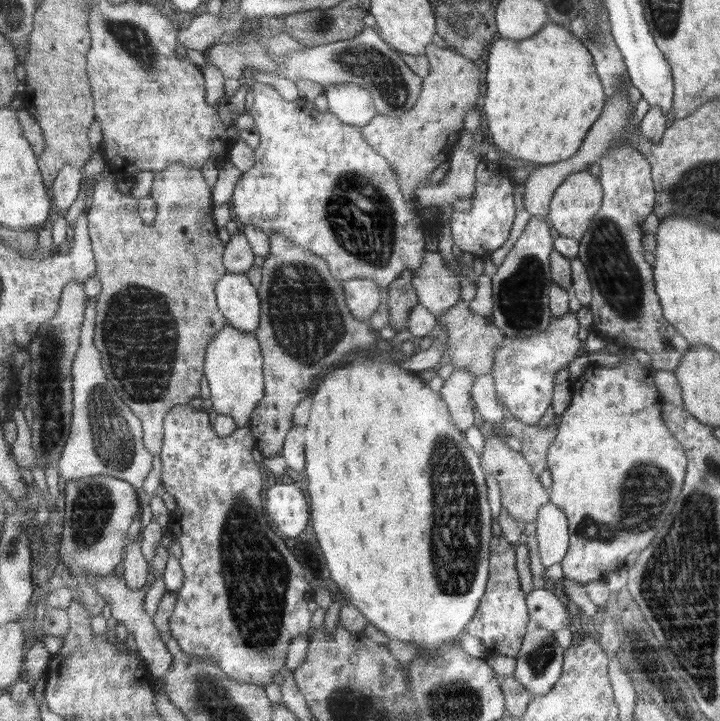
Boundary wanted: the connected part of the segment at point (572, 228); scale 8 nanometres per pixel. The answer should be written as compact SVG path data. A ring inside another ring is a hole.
M583 171L568 174L553 197L548 214L549 222L558 232L559 237L572 238L578 241L584 236L590 221L596 216L601 202L601 183L591 173Z

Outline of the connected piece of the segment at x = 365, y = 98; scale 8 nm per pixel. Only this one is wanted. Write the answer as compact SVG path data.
M354 82L332 84L325 95L329 110L348 125L367 126L379 114L370 90Z

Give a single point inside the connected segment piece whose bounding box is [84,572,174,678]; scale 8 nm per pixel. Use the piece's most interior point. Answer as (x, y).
(128, 606)

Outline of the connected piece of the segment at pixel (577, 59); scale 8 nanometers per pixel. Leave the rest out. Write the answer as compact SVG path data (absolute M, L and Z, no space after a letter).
M550 20L534 37L513 41L498 36L493 41L486 61L487 94L482 108L499 151L541 165L574 156L604 105L603 86L599 86L589 53L570 27Z

